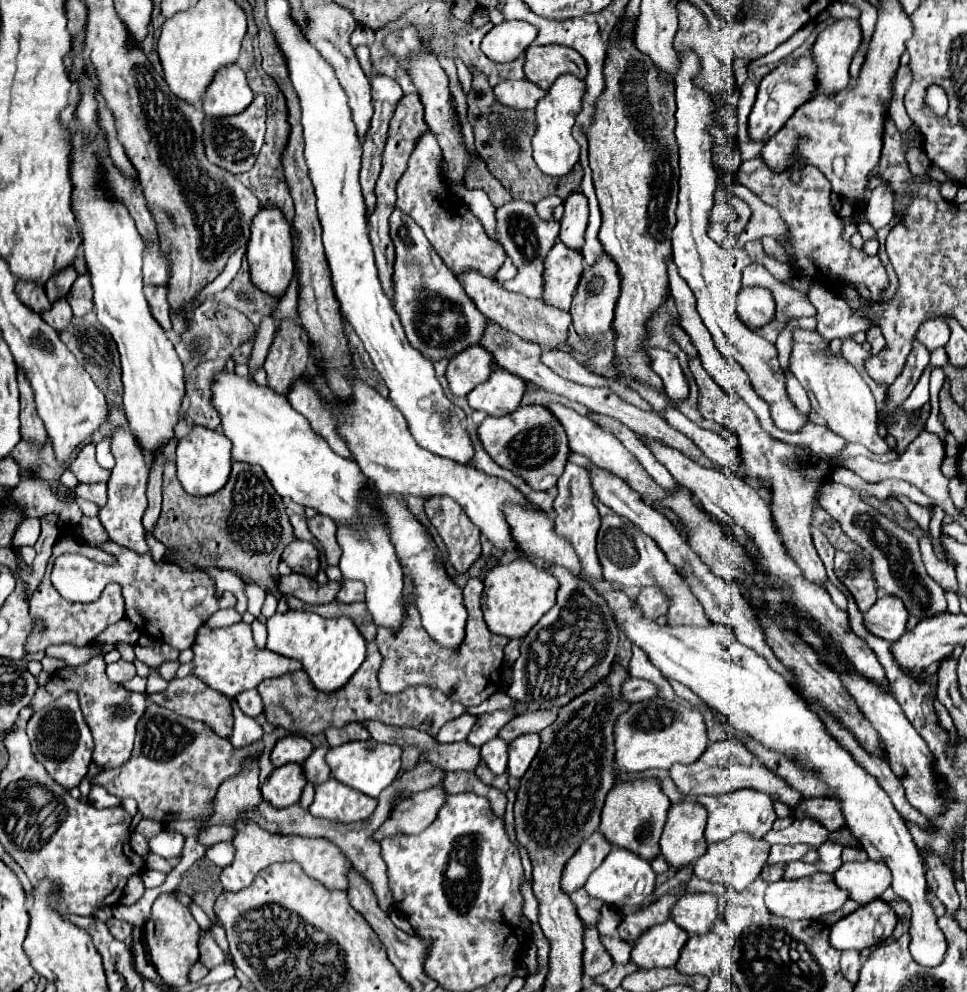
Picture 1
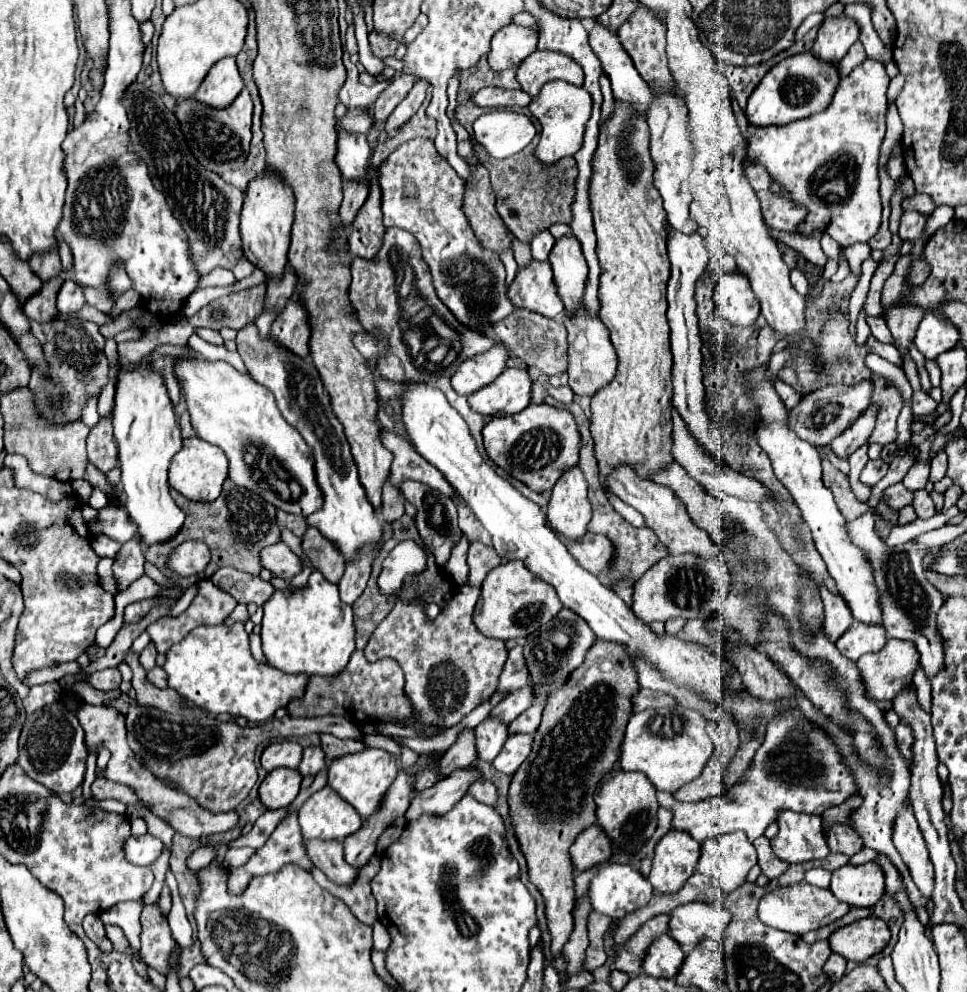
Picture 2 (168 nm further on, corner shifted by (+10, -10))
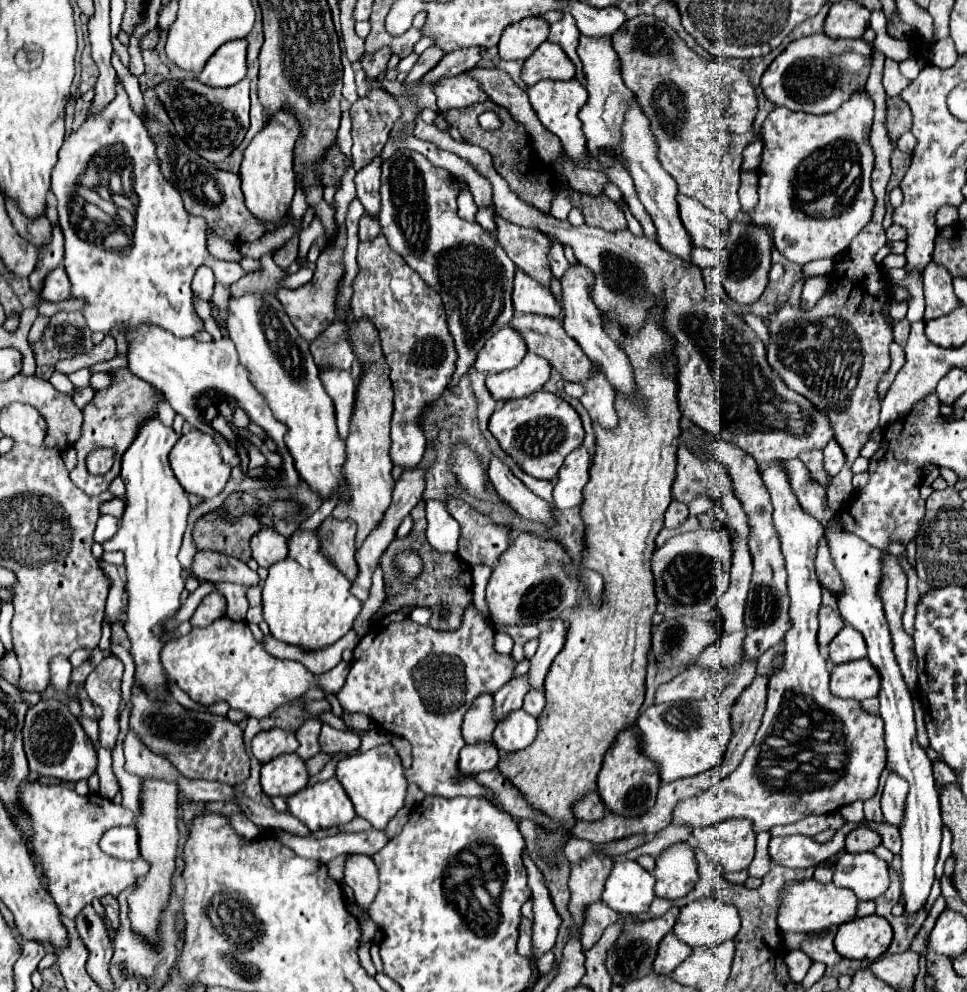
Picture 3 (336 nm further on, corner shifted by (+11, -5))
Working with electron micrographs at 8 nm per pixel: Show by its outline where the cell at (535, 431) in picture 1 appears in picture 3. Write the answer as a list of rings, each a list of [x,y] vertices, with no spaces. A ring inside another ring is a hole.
[[[547,390],[533,392],[525,398],[507,400],[503,408],[495,410],[489,420],[489,430],[499,440],[501,448],[533,478],[551,480],[557,476],[565,456],[583,442],[583,426],[579,414],[569,402]]]

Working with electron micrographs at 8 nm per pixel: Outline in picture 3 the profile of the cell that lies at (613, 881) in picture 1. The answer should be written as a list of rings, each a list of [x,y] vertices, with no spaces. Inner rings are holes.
[[[633,860],[615,862],[605,882],[603,902],[619,914],[643,914],[649,910],[655,892],[655,878]]]

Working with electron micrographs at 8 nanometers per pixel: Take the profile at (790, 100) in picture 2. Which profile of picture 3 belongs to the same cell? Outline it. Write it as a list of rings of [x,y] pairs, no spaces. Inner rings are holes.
[[[823,32],[793,40],[767,68],[761,86],[775,106],[807,114],[827,114],[837,110],[857,88],[865,86],[873,62],[873,46],[863,38],[833,40]]]

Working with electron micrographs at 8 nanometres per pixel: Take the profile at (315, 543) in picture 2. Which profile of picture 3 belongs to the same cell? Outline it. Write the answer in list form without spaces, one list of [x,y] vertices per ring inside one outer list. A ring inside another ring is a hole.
[[[329,516],[317,528],[321,536],[321,548],[351,582],[357,578],[355,528],[357,524],[353,524],[353,520],[335,520],[333,516]]]

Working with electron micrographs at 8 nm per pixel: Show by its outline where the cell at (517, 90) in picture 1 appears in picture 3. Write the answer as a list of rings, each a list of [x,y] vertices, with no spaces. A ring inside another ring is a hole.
[[[467,74],[437,80],[437,84],[433,84],[433,92],[437,96],[437,106],[441,112],[449,108],[465,108],[487,100],[487,94]]]

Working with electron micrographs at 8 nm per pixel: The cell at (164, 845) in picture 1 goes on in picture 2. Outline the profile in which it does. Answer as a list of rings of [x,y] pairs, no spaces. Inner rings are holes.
[[[142,835],[142,837],[130,837],[126,841],[126,859],[132,861],[134,865],[152,865],[160,855],[162,855],[162,841],[152,837],[152,835]]]

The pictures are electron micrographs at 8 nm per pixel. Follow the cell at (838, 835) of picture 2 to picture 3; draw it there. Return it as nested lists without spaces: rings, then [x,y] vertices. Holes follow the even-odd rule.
[[[861,826],[847,836],[845,850],[847,852],[867,852],[867,850],[875,850],[879,844],[881,844],[881,836],[869,826]]]

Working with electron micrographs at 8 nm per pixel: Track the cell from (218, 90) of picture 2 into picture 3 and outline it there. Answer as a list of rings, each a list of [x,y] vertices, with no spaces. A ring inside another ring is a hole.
[[[233,40],[223,44],[205,64],[199,80],[207,86],[223,88],[237,84],[247,74],[247,40]]]

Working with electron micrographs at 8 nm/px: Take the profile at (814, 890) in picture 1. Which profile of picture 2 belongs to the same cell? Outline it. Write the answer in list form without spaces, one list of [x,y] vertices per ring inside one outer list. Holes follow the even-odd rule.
[[[796,883],[796,885],[780,887],[780,889],[766,893],[766,897],[762,897],[762,901],[758,903],[758,917],[762,923],[766,923],[774,929],[788,931],[794,935],[804,935],[806,931],[820,929],[820,927],[844,917],[848,913],[848,909],[850,909],[850,905],[838,901],[830,893],[830,889],[814,887],[810,883]]]

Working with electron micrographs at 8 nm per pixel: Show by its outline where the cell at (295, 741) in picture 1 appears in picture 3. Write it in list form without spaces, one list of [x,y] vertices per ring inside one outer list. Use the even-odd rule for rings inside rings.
[[[281,728],[263,730],[251,740],[251,752],[261,764],[265,764],[281,754],[295,752],[297,748],[299,748],[299,742],[297,742],[295,734],[289,730],[281,730]]]

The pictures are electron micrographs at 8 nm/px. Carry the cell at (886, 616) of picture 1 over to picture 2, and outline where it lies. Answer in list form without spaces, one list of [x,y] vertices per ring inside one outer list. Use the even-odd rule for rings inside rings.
[[[854,621],[852,627],[836,641],[836,647],[848,659],[858,659],[866,653],[880,651],[888,641],[888,635],[882,625],[862,625],[862,621]]]

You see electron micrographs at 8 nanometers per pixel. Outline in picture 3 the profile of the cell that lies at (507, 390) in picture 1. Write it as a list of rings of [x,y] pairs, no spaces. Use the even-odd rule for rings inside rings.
[[[527,352],[527,356],[521,360],[519,366],[489,374],[487,376],[487,388],[497,400],[511,400],[511,398],[523,398],[543,388],[543,384],[549,380],[551,364],[533,352]]]

